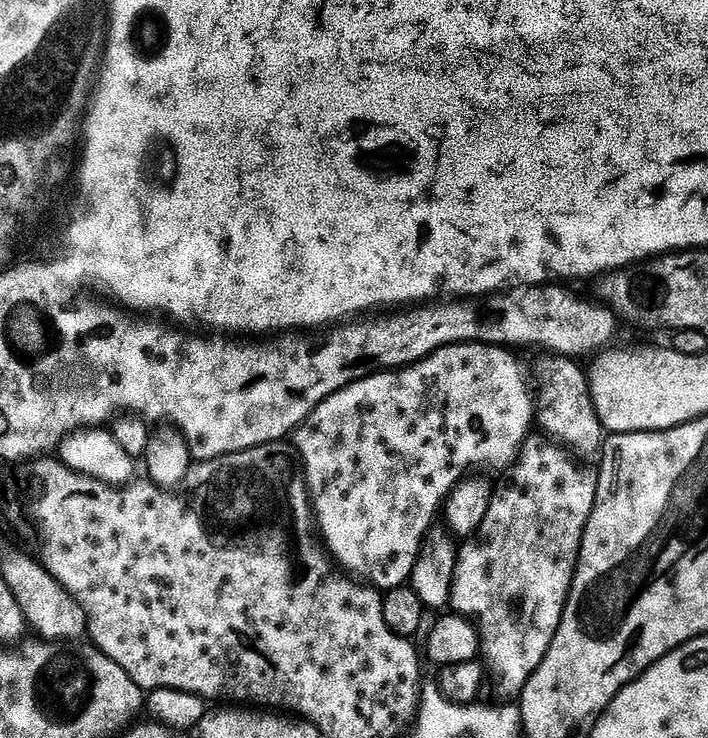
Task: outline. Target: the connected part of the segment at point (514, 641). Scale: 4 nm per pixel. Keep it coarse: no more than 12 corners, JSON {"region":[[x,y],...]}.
{"region":[[523,449],[451,607],[513,694],[576,577],[593,479]]}

